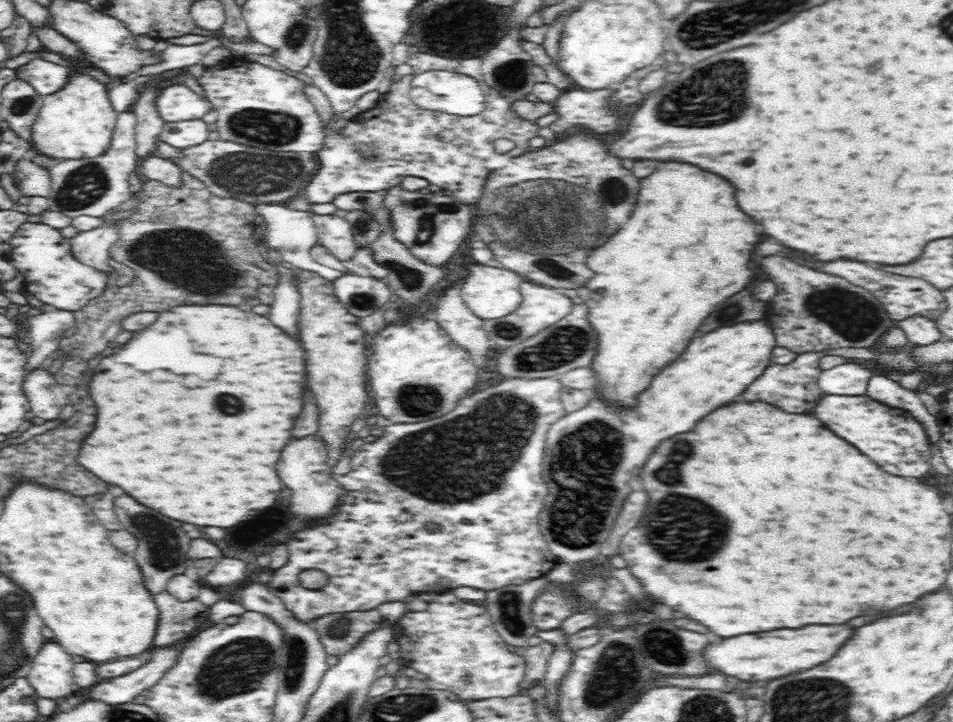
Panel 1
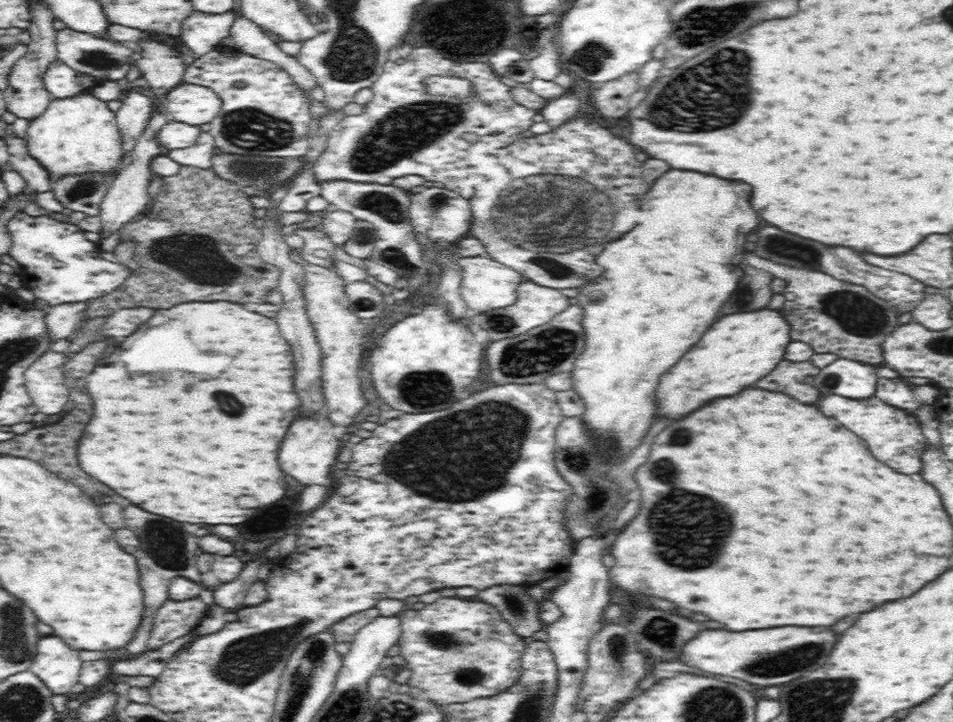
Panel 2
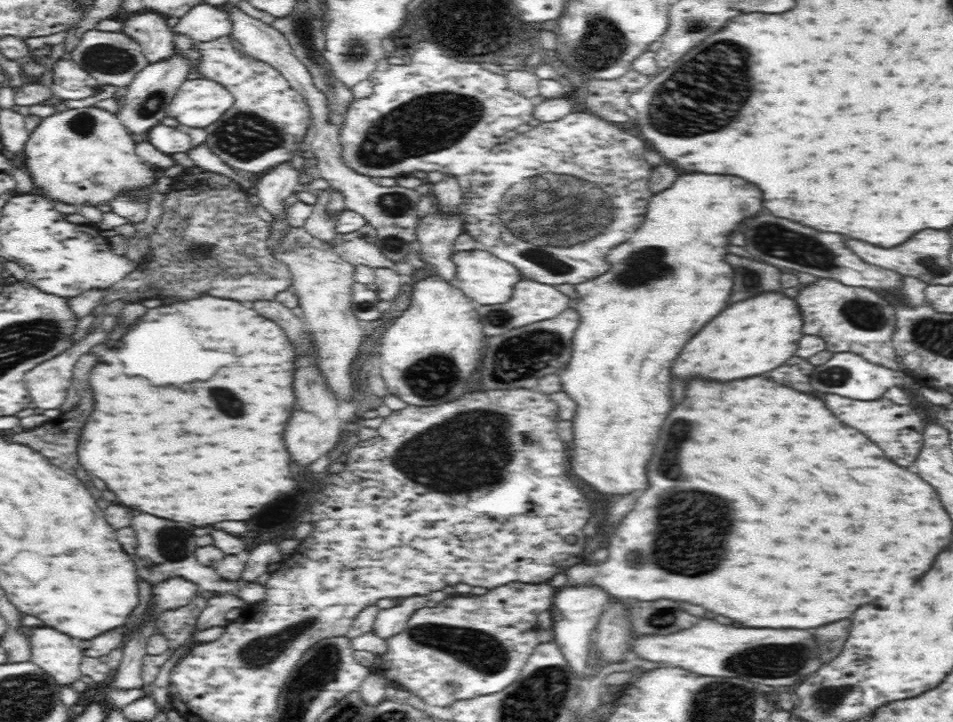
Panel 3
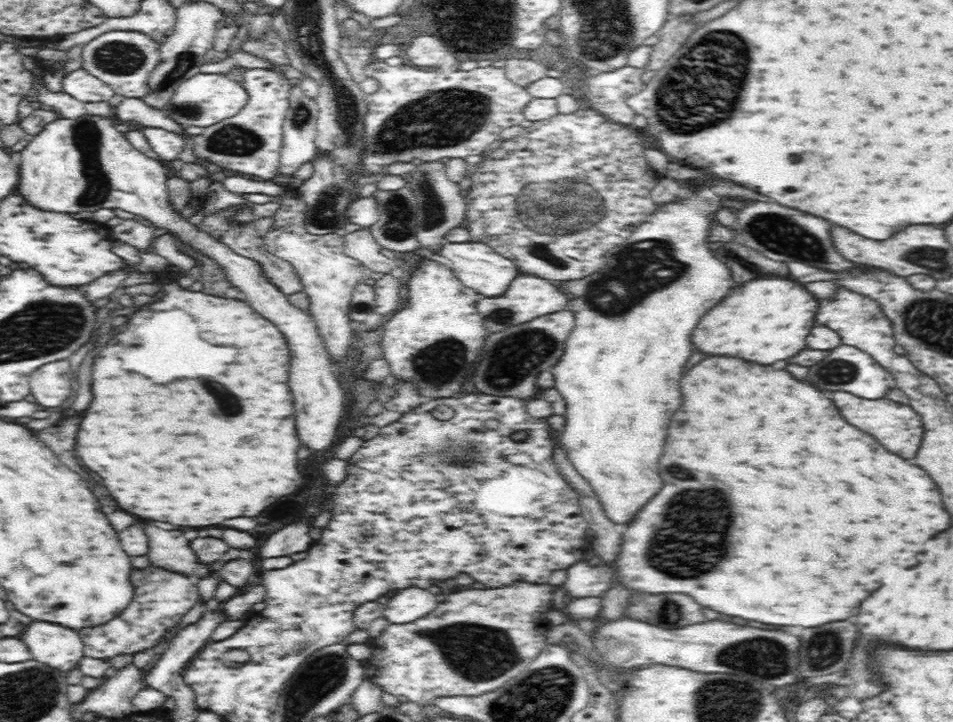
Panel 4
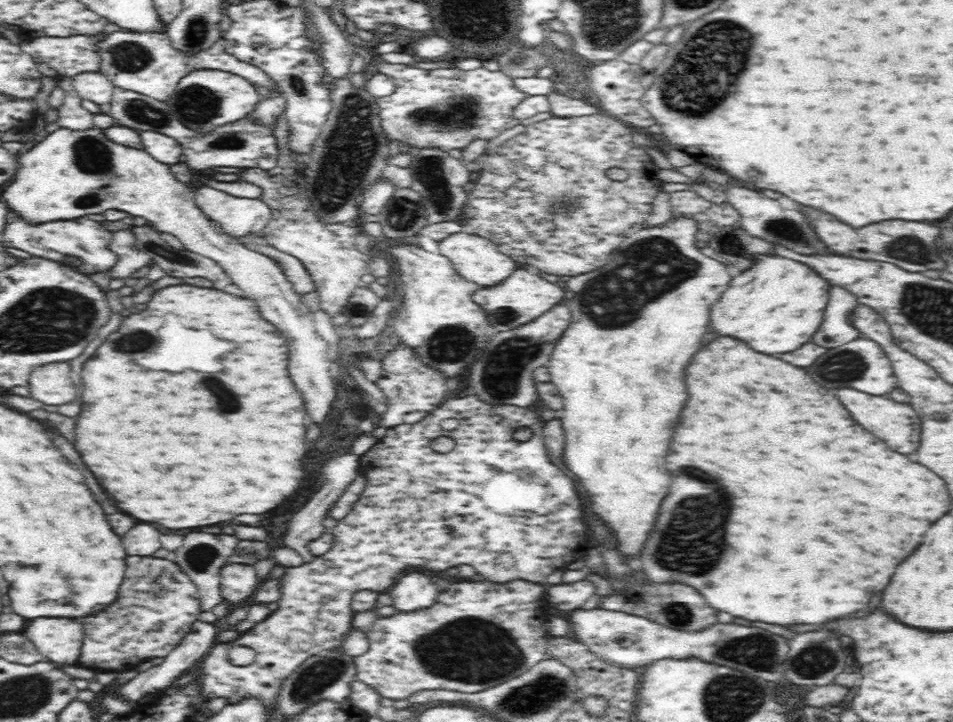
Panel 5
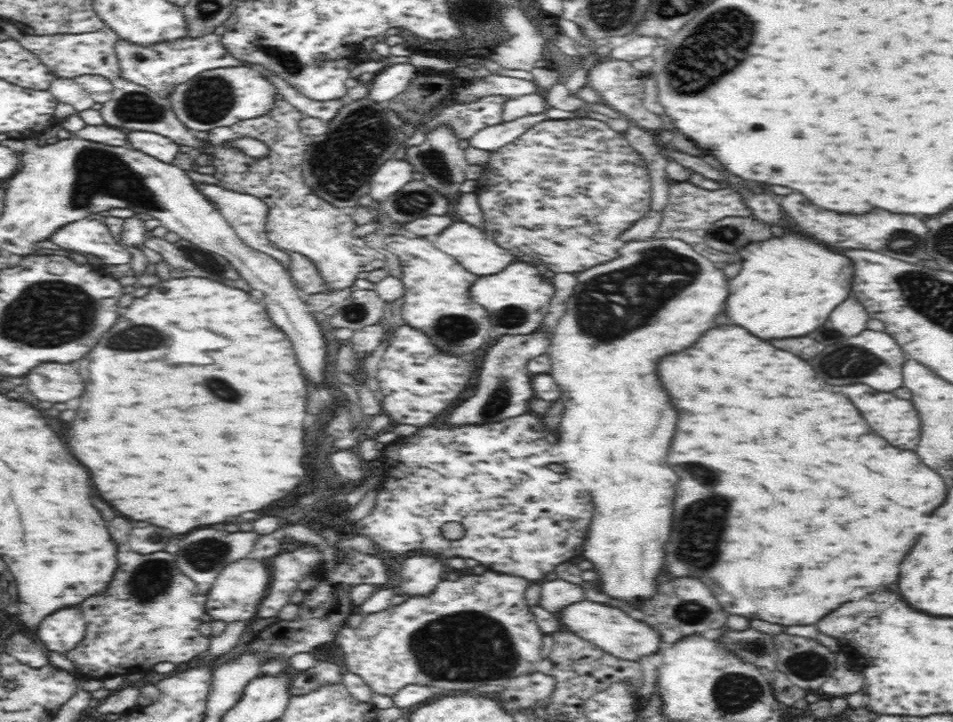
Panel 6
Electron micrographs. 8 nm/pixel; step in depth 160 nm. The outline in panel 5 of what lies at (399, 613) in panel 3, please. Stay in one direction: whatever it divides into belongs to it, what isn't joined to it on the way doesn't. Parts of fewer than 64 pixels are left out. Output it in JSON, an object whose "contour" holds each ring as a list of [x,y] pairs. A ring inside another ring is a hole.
{"contour":[[[421,572],[403,575],[388,591],[398,612],[418,612],[436,604],[438,592],[432,584],[432,578]]]}

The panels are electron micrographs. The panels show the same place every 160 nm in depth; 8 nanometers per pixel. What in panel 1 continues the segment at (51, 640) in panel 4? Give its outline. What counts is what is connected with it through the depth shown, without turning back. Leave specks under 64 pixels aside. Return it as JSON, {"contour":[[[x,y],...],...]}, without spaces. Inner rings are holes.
{"contour":[[[44,644],[35,657],[28,676],[25,679],[38,698],[50,698],[62,702],[62,696],[73,694],[74,668],[72,656],[66,655],[59,644]]]}

